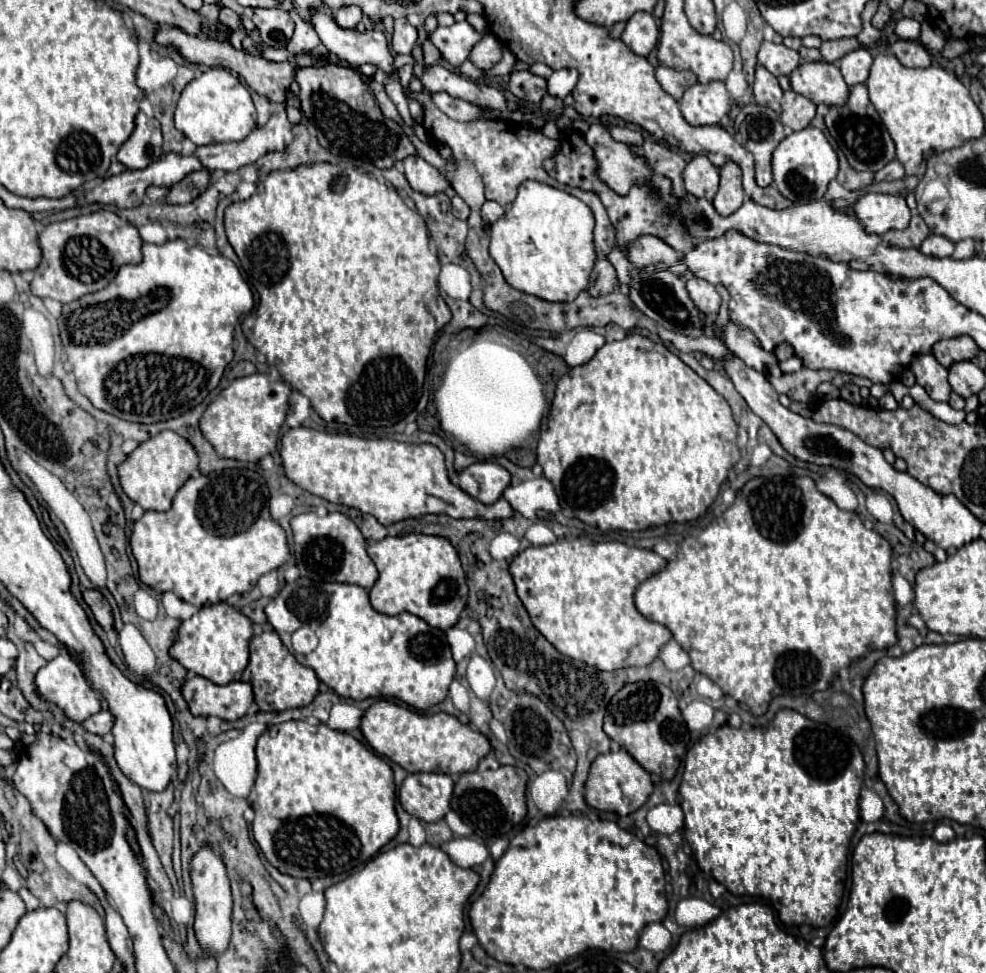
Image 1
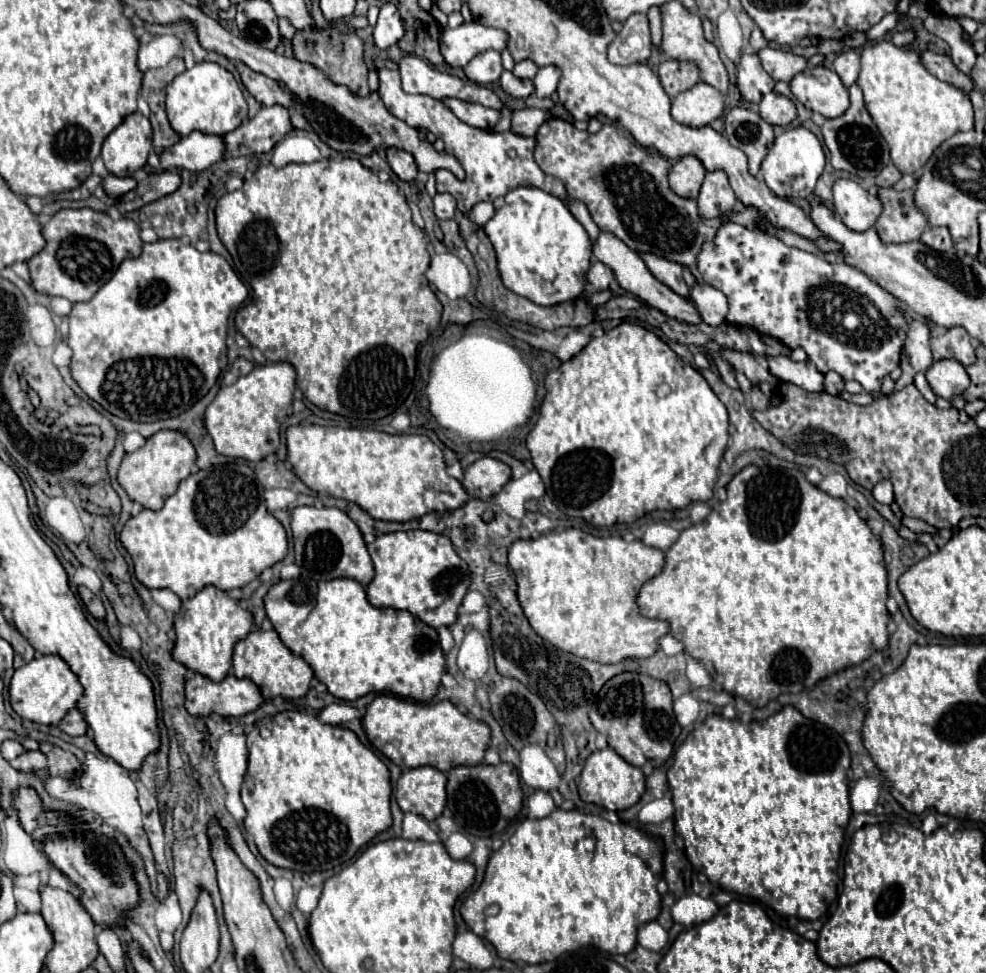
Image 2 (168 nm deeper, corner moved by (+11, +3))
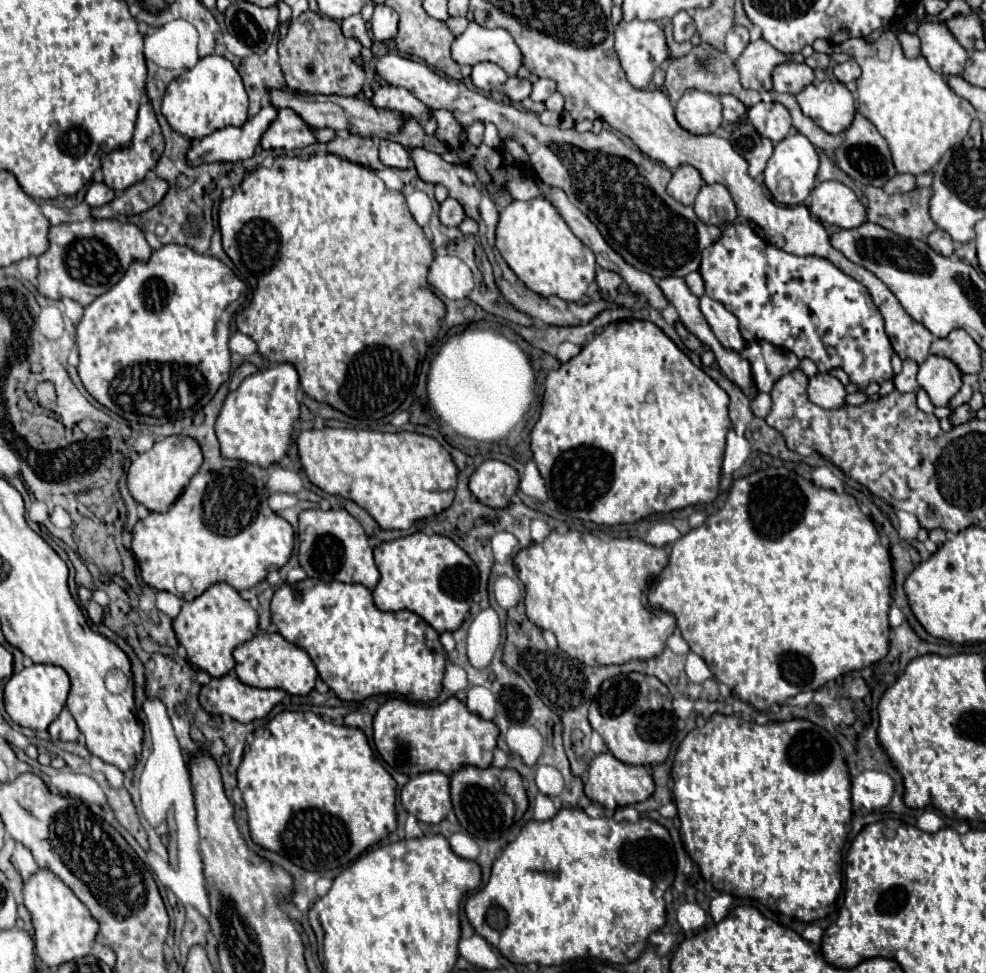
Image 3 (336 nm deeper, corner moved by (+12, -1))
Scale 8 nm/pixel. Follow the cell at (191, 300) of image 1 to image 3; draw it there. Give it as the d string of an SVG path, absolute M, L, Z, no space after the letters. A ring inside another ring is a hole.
M146 233L146 241L152 249L150 261L138 263L134 261L124 277L104 295L94 299L86 309L82 319L76 325L76 345L80 353L80 363L78 363L78 375L86 387L86 391L104 407L108 407L112 413L124 417L128 423L146 423L146 425L164 425L168 421L176 421L182 417L194 415L198 409L202 409L218 391L218 387L230 377L230 349L228 349L228 337L230 337L230 319L232 315L240 309L240 305L246 301L246 285L234 275L230 267L226 267L220 259L210 257L210 255L200 255L192 251L186 245L164 245L158 241L154 233Z

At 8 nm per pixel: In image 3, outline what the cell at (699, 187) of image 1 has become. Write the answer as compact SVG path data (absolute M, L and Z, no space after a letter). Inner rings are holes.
M682 165L674 171L670 183L668 183L668 193L682 205L692 205L700 187L702 187L702 177L692 165Z

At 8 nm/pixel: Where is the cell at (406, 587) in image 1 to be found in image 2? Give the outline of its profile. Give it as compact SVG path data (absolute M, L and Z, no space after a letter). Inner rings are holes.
M423 529L395 531L377 537L367 549L375 563L375 577L367 585L367 599L371 605L407 609L435 629L455 623L457 609L469 591L471 577L449 537Z

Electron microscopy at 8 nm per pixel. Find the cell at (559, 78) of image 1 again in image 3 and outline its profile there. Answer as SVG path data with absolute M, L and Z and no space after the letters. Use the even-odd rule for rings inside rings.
M538 79L538 81L532 85L530 99L532 99L532 101L546 101L554 91L556 91L556 83L554 83L552 79Z

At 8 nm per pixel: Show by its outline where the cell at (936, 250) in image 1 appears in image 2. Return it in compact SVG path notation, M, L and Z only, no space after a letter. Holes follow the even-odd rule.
M927 227L921 241L935 251L949 251L953 247L953 239L945 227Z

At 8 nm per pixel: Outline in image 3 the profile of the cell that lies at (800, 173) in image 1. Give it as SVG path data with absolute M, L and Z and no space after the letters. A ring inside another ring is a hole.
M792 133L774 145L774 155L770 157L770 161L764 169L764 183L778 203L800 205L808 199L808 195L814 189L818 165L820 165L820 161L818 161L816 147L802 133Z

